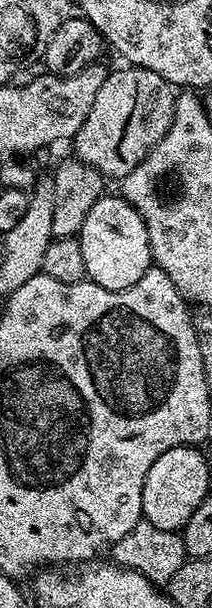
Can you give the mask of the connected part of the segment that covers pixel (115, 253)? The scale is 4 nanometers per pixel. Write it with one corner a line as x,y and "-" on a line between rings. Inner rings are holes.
104,195
93,203
81,231
77,235
81,243
81,255
85,259
87,280
109,291
121,291
133,287
145,271
152,268
149,231
141,215
122,195

